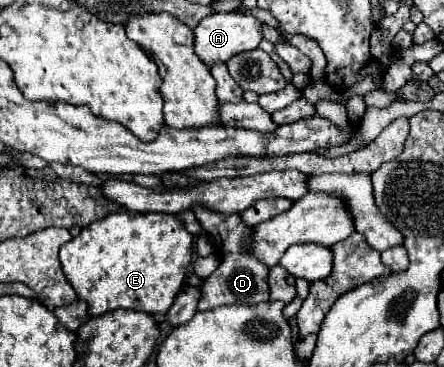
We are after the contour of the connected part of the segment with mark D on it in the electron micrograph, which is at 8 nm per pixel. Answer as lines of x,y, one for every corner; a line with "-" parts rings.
195,209
193,211
201,227
213,235
217,243
217,251
221,255
221,265
203,281
201,287
201,301
199,301
199,311
215,309
221,305
257,305
269,299
269,287
267,287
267,273
269,269
255,261
249,255
241,255
241,247
247,243
247,237
251,235
251,227
243,225
239,221
239,215
235,217
223,217
221,213
207,213
207,209

